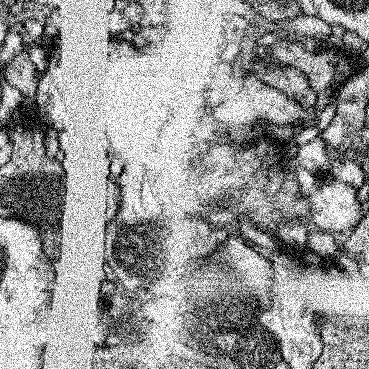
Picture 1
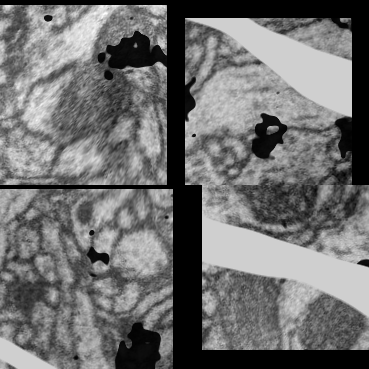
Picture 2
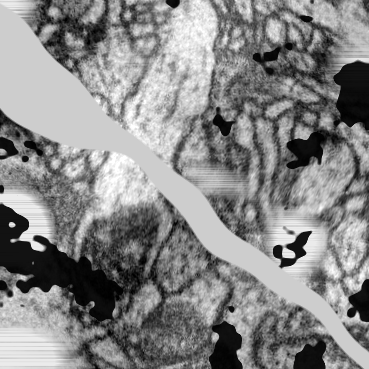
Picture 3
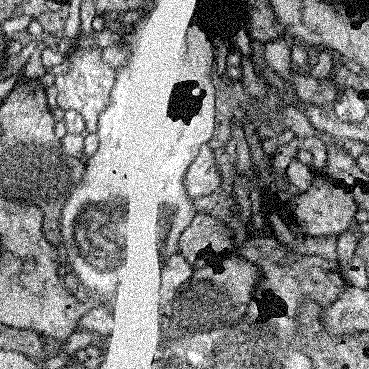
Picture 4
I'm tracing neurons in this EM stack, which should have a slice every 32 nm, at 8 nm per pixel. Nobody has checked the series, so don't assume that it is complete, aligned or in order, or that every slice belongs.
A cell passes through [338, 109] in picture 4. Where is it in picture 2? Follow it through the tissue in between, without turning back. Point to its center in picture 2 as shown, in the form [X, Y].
[46, 266]

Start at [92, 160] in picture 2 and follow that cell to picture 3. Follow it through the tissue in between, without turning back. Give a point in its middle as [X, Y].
[147, 298]

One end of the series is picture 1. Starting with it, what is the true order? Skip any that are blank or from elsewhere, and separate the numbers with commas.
1, 2, 3, 4

